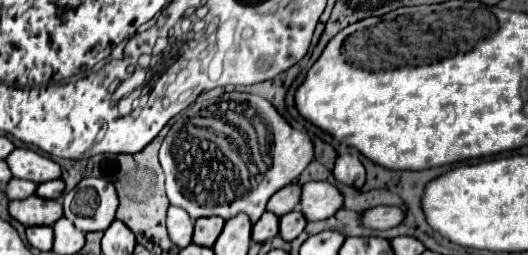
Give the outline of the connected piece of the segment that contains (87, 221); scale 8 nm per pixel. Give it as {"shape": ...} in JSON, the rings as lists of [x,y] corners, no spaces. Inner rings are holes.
{"shape":[[[85,177],[75,189],[63,195],[65,217],[85,233],[105,231],[115,221],[117,205],[115,185],[97,177]]]}

